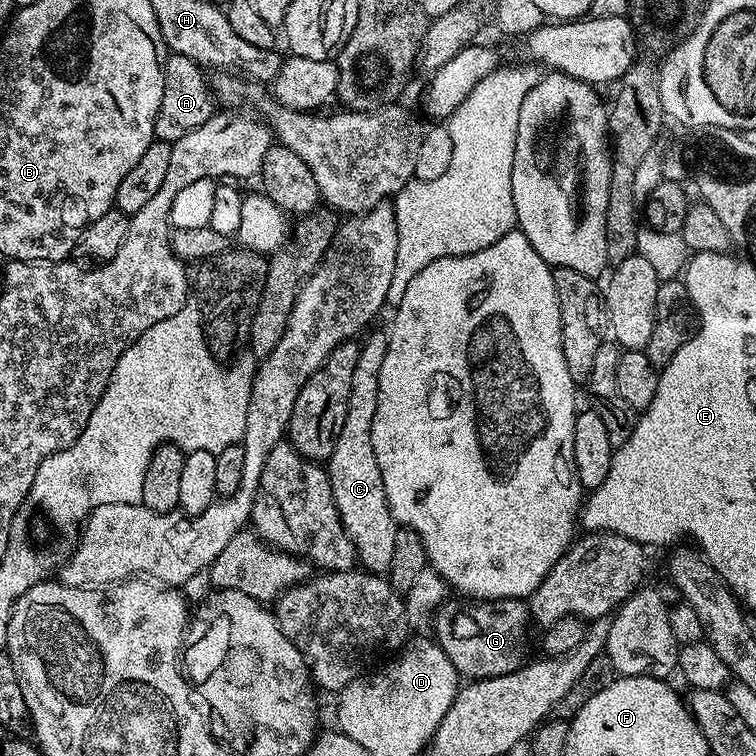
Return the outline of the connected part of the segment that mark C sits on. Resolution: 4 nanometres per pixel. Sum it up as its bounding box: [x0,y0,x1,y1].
[326,332,398,569]

